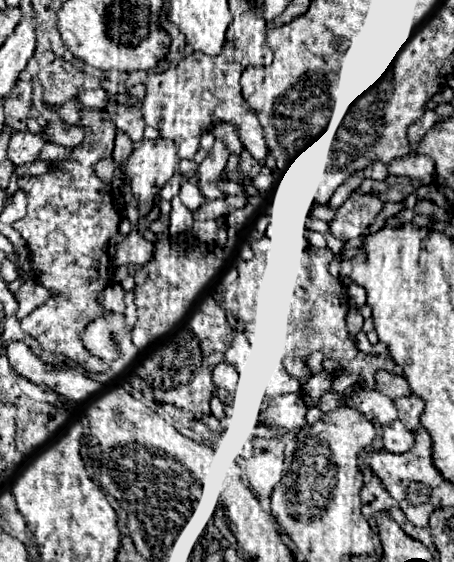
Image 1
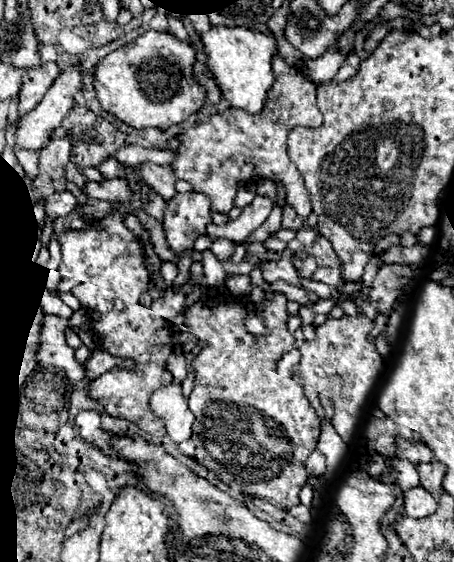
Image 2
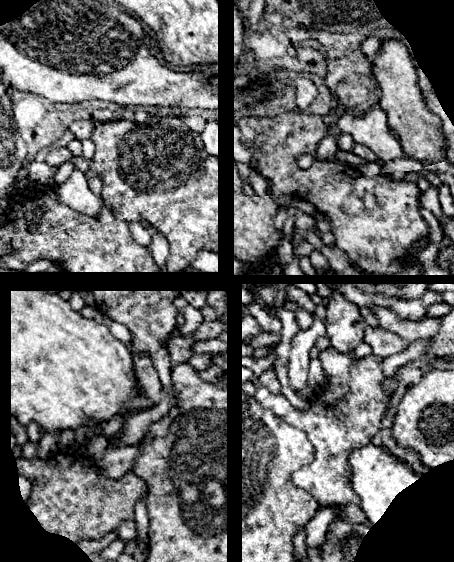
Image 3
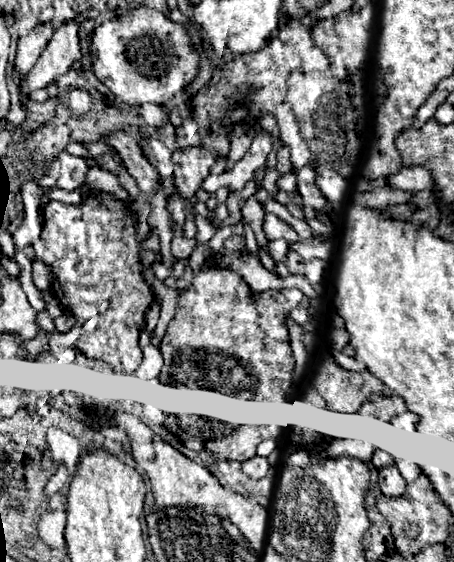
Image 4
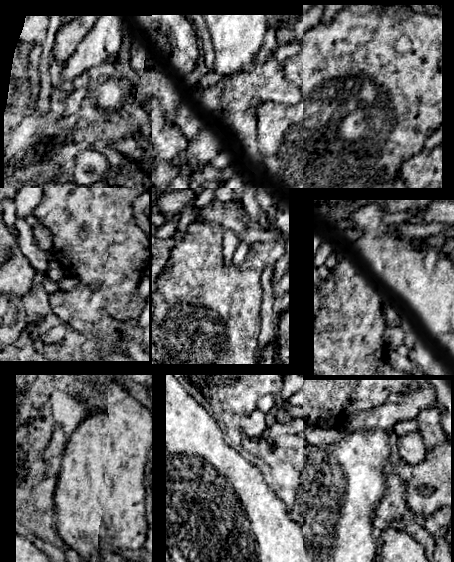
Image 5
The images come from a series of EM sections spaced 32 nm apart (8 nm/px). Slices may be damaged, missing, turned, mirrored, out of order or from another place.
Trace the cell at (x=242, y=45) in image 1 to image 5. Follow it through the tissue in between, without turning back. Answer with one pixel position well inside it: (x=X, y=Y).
(x=234, y=102)

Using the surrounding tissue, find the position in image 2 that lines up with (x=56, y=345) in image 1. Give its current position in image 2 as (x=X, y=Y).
(x=120, y=412)

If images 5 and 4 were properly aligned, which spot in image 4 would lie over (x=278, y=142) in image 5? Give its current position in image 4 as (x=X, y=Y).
(x=313, y=108)

